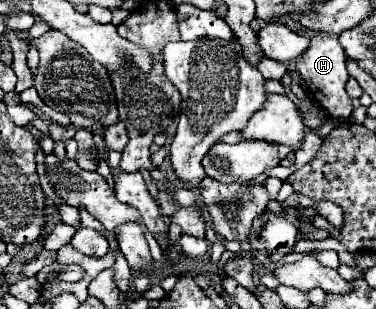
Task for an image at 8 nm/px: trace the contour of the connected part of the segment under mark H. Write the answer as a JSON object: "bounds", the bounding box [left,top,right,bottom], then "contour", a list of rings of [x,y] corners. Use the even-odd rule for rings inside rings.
{"bounds":[294,34,354,120],"contour":[[[314,34],[312,40],[310,40],[308,50],[302,54],[300,60],[294,62],[294,68],[304,78],[304,84],[308,86],[308,94],[312,96],[312,100],[320,108],[324,108],[328,116],[332,116],[334,120],[350,118],[354,108],[352,108],[350,96],[344,90],[346,80],[348,80],[348,70],[346,70],[346,56],[344,56],[344,50],[342,50],[342,46],[338,42],[338,36]]]}

